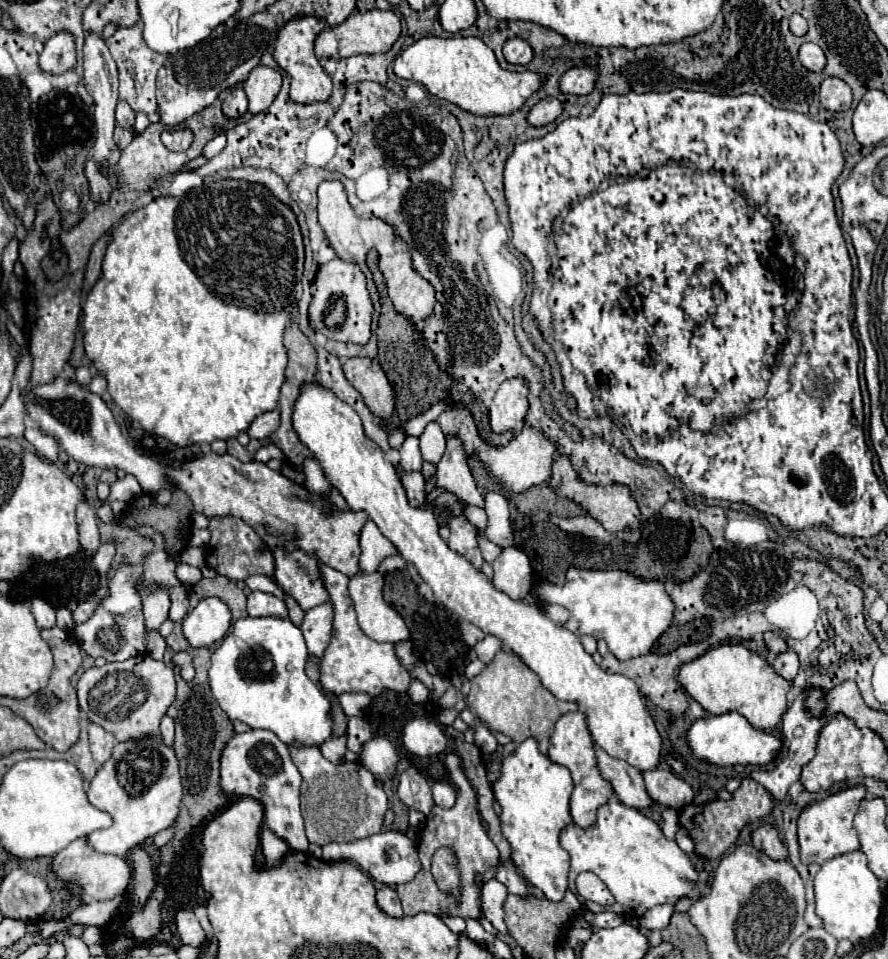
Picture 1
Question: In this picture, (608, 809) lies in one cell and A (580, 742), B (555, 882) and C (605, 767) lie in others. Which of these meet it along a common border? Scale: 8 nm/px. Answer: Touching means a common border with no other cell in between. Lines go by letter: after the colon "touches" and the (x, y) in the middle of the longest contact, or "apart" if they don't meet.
A: touches (596, 815)
B: touches (568, 854)
C: touches (626, 804)

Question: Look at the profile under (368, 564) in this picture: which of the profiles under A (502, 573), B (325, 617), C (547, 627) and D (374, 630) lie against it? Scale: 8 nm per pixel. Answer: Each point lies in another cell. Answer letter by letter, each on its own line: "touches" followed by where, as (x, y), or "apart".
A: apart
B: apart
C: touches (384, 534)
D: touches (368, 572)

